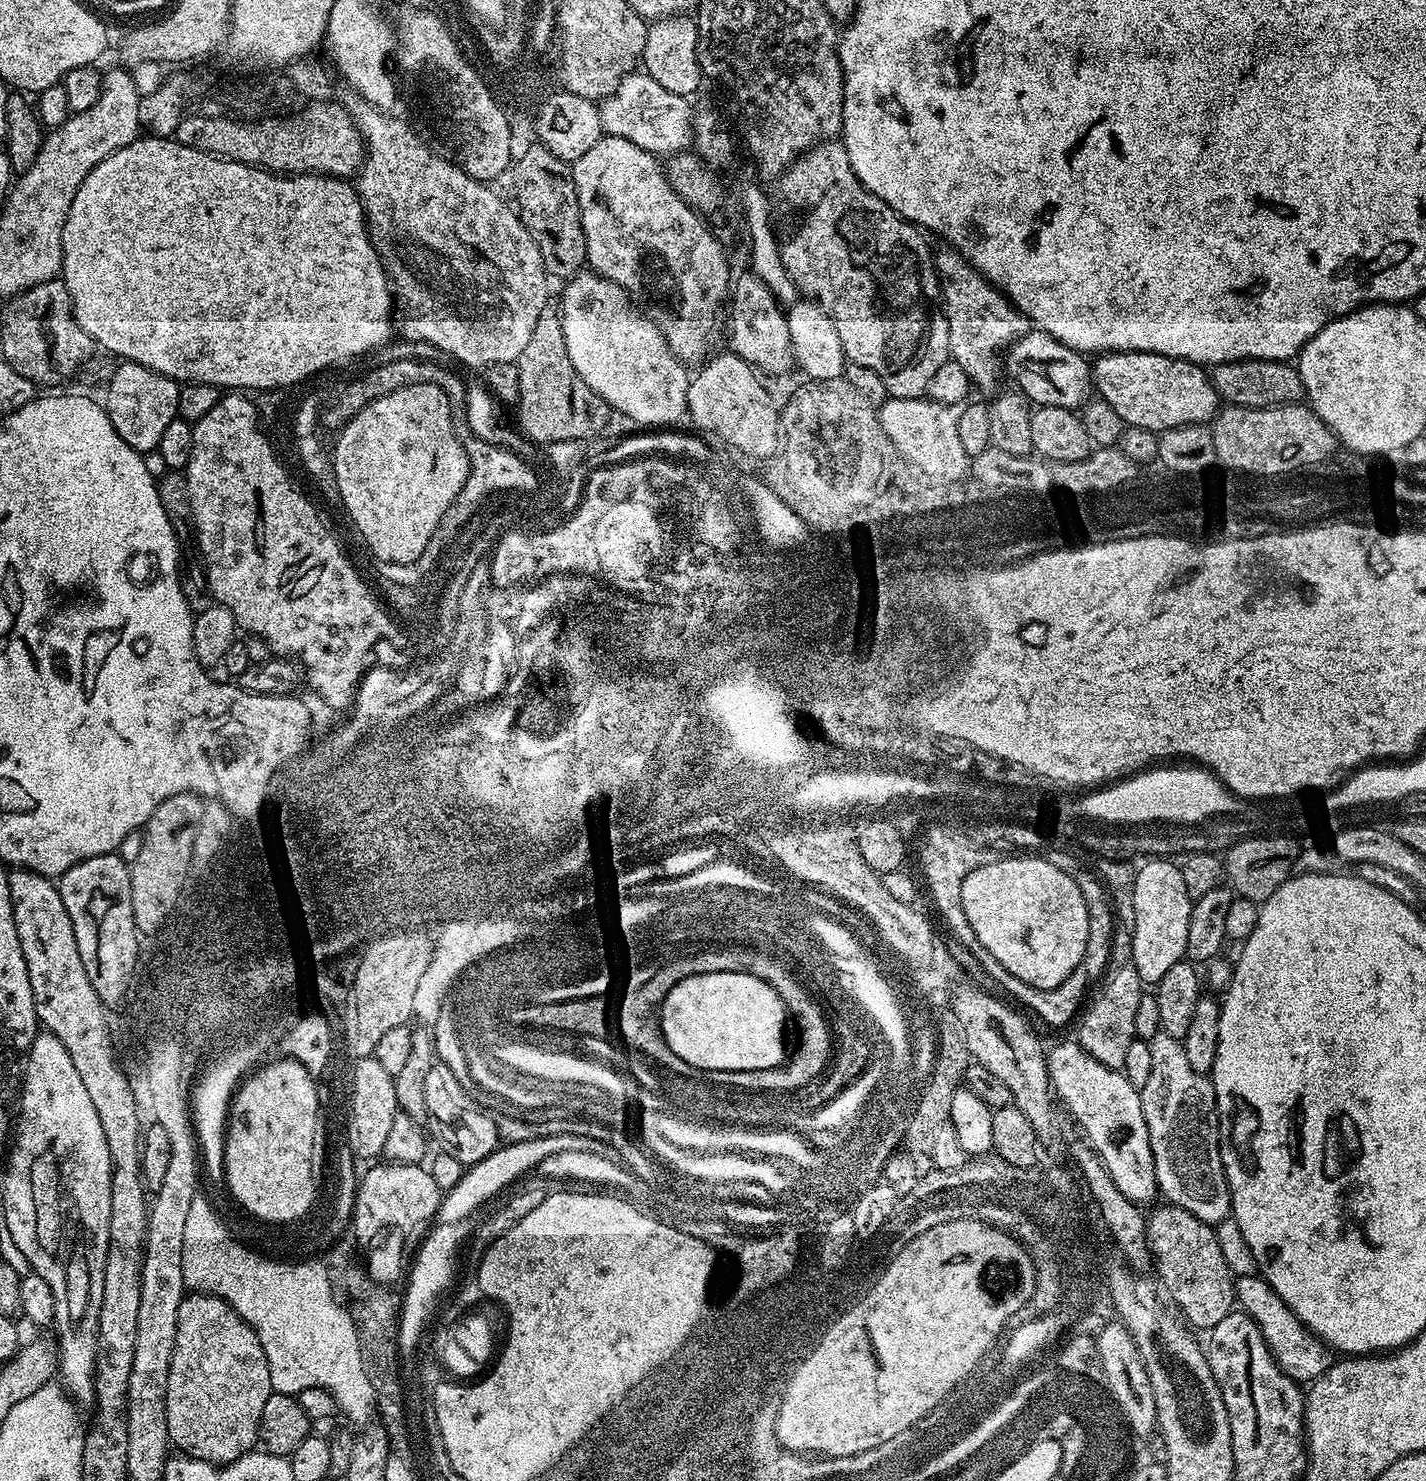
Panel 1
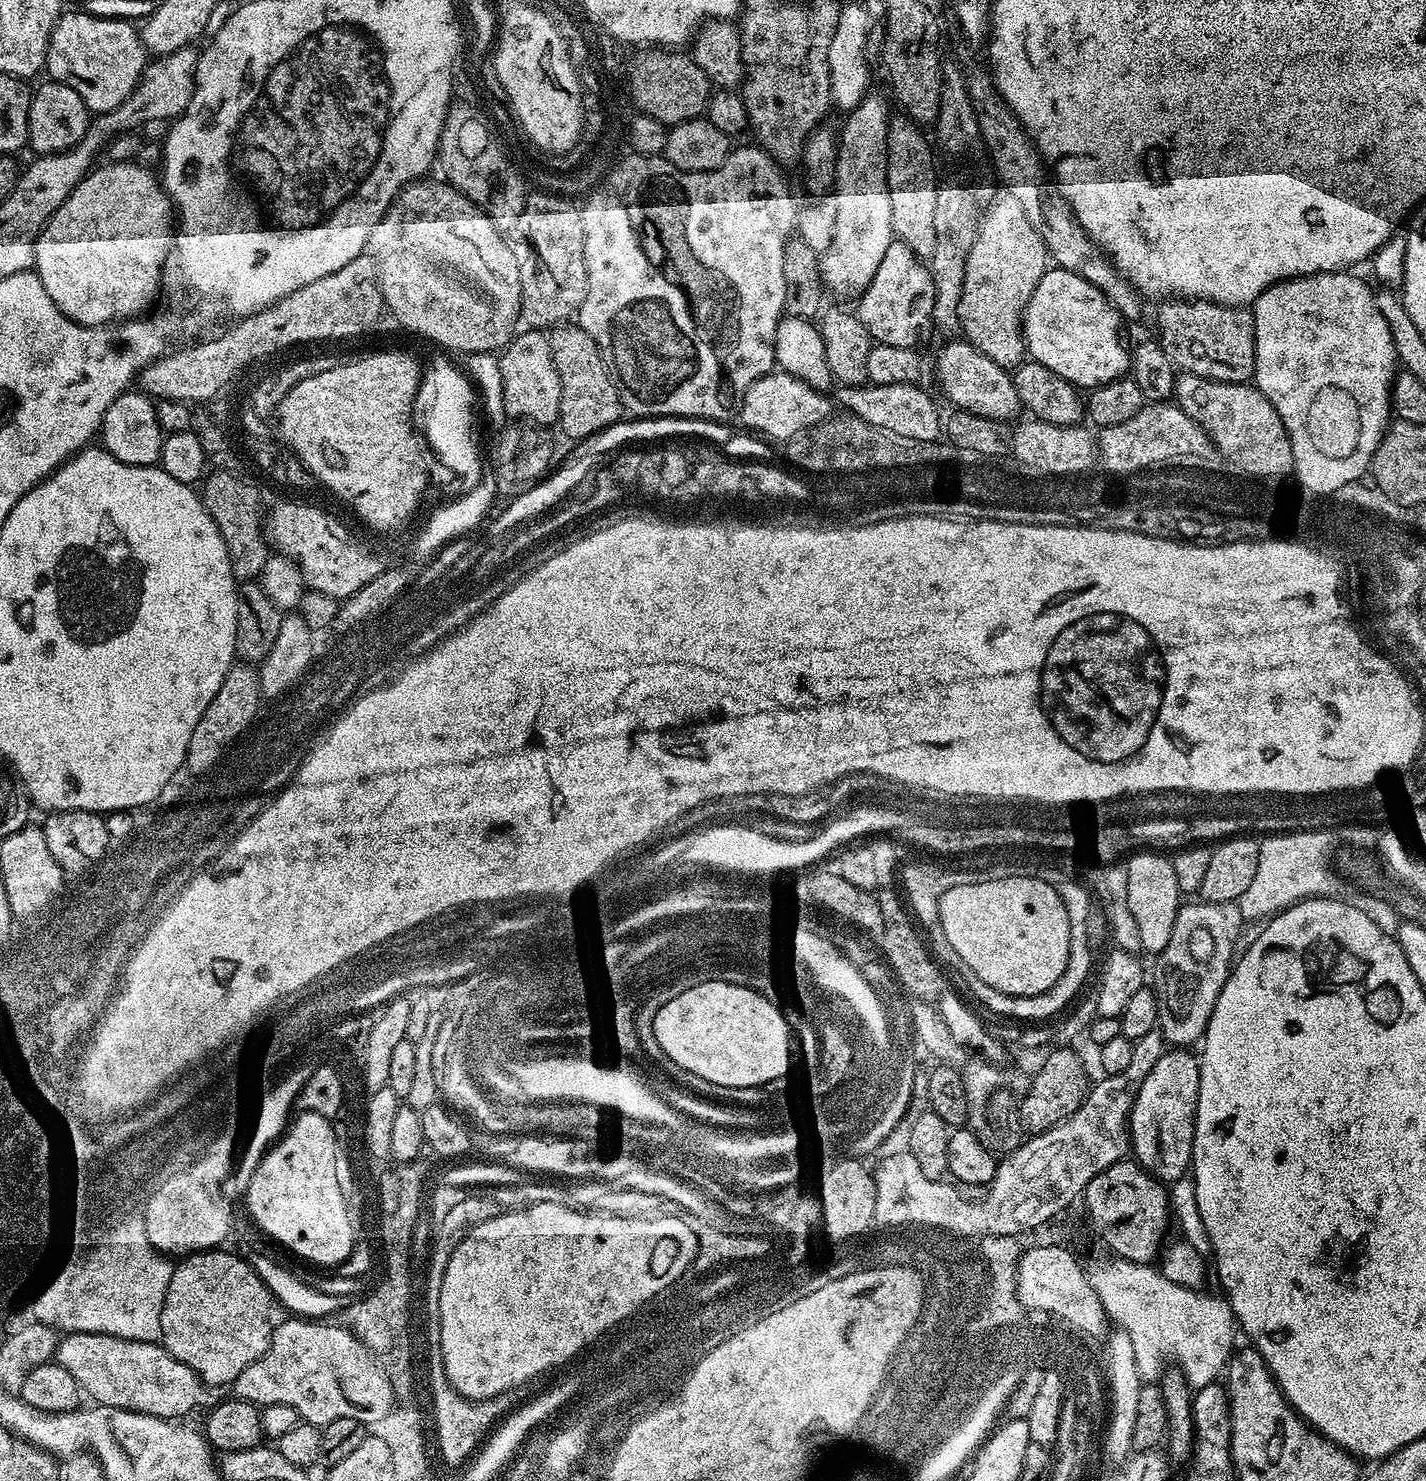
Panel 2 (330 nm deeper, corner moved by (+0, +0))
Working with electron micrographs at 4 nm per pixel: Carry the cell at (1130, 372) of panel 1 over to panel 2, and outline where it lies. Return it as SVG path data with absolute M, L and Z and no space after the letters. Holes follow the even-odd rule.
M1052 266L1042 274L1038 286L1034 286L1030 302L1024 311L1024 346L1027 355L1035 363L1046 366L1046 370L1075 384L1077 389L1100 388L1103 384L1125 379L1130 372L1130 348L1129 345L1124 345L1120 324L1122 325L1120 312L1099 288L1078 273Z

